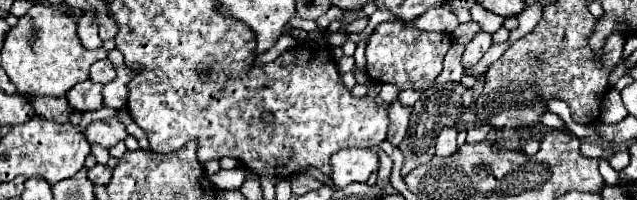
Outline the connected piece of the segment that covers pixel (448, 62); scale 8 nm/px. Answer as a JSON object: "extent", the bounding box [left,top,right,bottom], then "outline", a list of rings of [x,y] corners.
{"extent":[434,42,464,86],"outline":[[[456,42],[450,46],[450,50],[448,50],[448,54],[446,54],[446,58],[444,58],[444,70],[442,70],[442,74],[438,76],[438,80],[436,80],[434,86],[440,86],[440,84],[450,82],[450,80],[458,82],[458,80],[462,78],[462,74],[464,74],[462,52],[464,52],[464,46],[458,46]]]}

